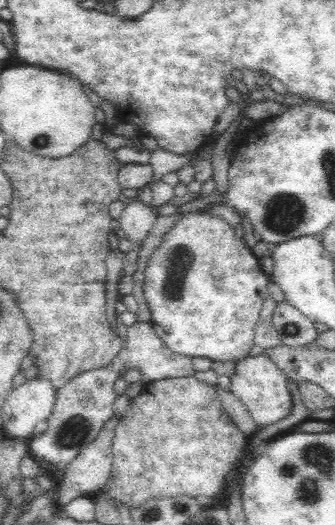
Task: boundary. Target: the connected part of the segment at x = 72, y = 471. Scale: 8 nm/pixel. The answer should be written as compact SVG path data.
M110 417L110 420L105 422L102 430L100 430L98 438L88 444L88 446L82 448L72 459L71 463L66 464L64 474L62 474L62 480L60 480L59 485L55 486L54 494L58 498L58 502L55 505L56 508L64 508L65 504L68 504L71 500L79 496L96 495L108 484L113 463L112 439L114 438L114 432L118 422L120 422L120 417Z

